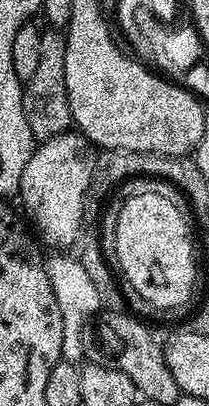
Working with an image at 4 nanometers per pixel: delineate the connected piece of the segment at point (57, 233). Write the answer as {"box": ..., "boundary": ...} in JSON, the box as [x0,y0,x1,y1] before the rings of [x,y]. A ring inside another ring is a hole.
{"box":[18,134,96,250],"boundary":[[[58,134],[38,143],[29,156],[29,164],[18,171],[19,198],[27,209],[29,222],[31,217],[30,225],[38,241],[44,247],[56,246],[63,250],[66,246],[74,247],[78,243],[78,230],[82,228],[82,210],[93,177],[96,153],[96,147],[91,145],[84,134]]]}

